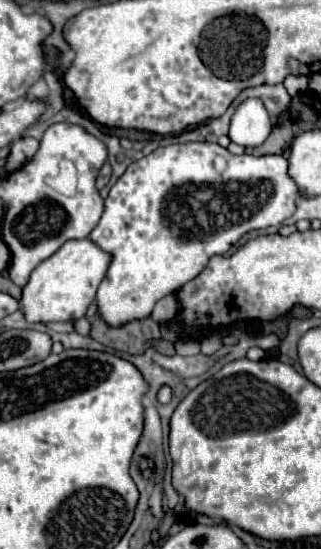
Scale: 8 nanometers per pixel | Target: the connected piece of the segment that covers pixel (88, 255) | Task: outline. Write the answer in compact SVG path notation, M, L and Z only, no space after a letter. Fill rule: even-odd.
M70 239L52 257L42 261L28 285L24 287L20 307L30 323L50 321L76 321L86 315L88 307L96 299L96 291L106 277L112 255L102 251L92 239Z

